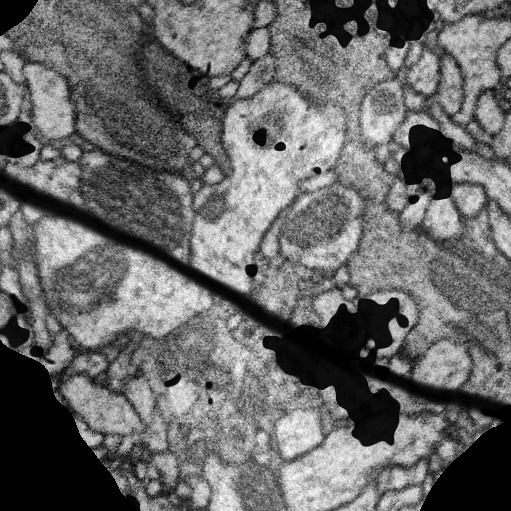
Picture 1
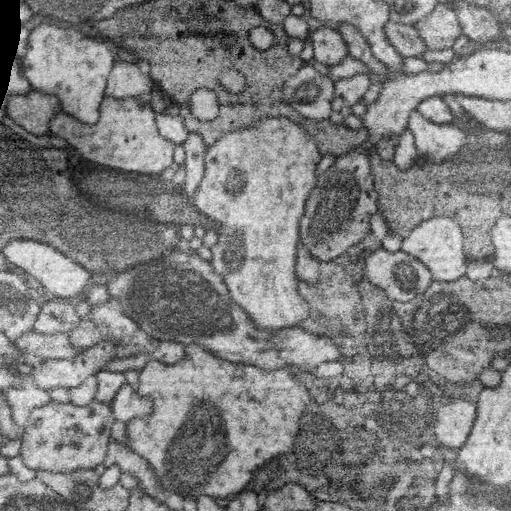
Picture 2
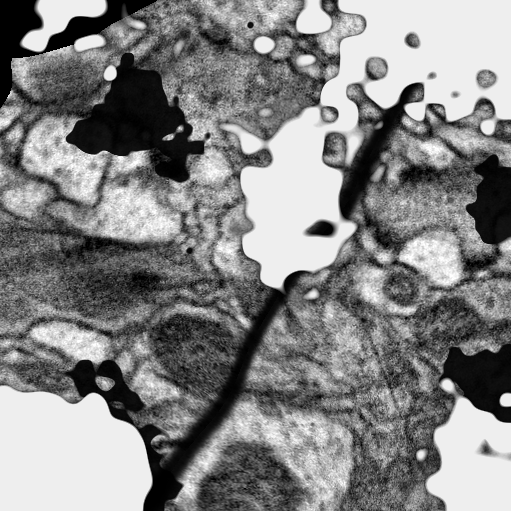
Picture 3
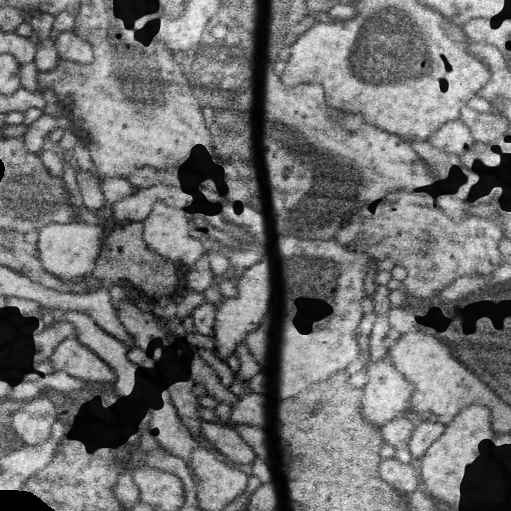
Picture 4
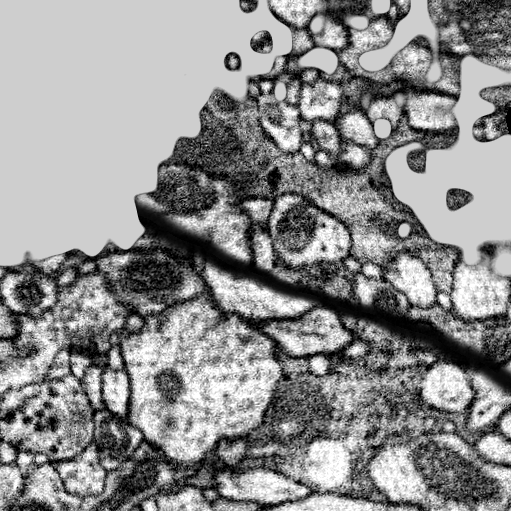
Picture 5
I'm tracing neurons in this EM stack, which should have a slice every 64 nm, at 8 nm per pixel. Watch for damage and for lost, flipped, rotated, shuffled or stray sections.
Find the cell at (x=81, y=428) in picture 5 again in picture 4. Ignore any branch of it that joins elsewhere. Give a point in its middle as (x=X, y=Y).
(x=487, y=127)

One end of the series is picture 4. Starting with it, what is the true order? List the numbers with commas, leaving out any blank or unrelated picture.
4, 3, 2, 1, 5

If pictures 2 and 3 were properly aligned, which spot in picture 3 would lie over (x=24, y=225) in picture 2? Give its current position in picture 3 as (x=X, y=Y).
(x=45, y=307)

